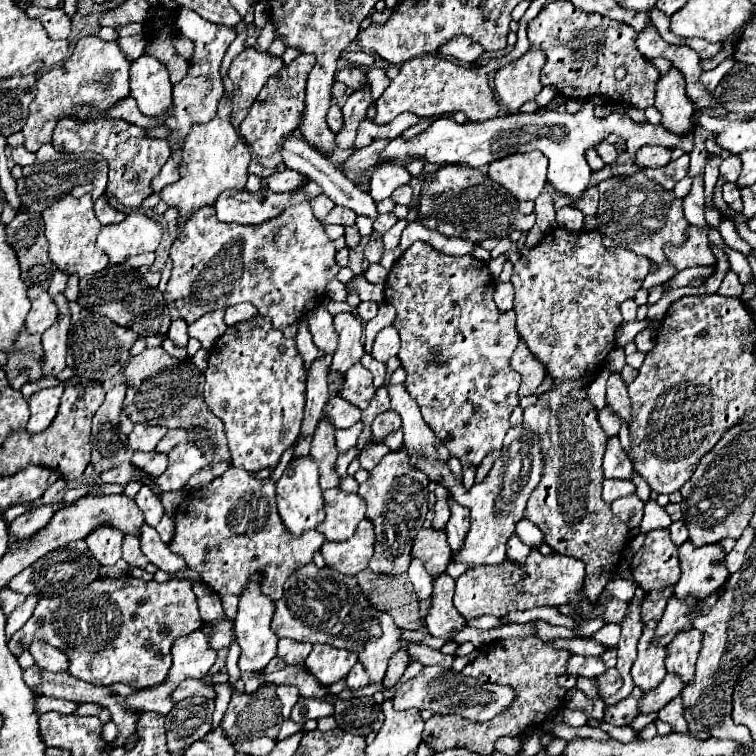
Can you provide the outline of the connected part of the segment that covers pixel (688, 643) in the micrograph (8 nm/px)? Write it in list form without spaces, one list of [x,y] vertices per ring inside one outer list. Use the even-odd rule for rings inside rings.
[[[688,629],[678,631],[674,639],[666,645],[666,669],[670,673],[678,673],[684,683],[690,683],[694,677],[694,665],[700,653],[700,639],[702,631]]]

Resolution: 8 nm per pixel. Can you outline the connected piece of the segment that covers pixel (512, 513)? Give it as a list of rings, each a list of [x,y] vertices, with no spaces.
[[[522,425],[510,427],[504,437],[504,447],[500,459],[494,463],[492,471],[482,483],[476,483],[470,491],[464,489],[462,481],[456,481],[452,473],[448,471],[448,465],[444,461],[424,461],[418,459],[416,453],[408,451],[414,465],[420,467],[428,475],[430,481],[446,481],[452,497],[456,503],[470,509],[470,529],[466,533],[466,539],[458,551],[452,553],[454,563],[464,563],[470,569],[480,565],[500,565],[506,559],[506,541],[510,535],[514,535],[514,525],[524,517],[526,501],[536,487],[536,481],[540,479],[540,447],[538,437],[532,431],[526,431]]]

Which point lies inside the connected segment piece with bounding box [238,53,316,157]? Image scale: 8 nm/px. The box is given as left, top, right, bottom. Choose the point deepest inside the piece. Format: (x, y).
(279, 108)

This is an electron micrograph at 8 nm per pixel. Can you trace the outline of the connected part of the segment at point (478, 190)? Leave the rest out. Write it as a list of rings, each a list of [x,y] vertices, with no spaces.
[[[444,165],[434,173],[426,173],[422,181],[420,201],[416,205],[418,223],[430,231],[438,231],[446,237],[460,237],[466,241],[484,241],[490,237],[508,237],[512,231],[530,231],[536,215],[522,215],[516,199],[494,183],[480,169],[468,165]]]

